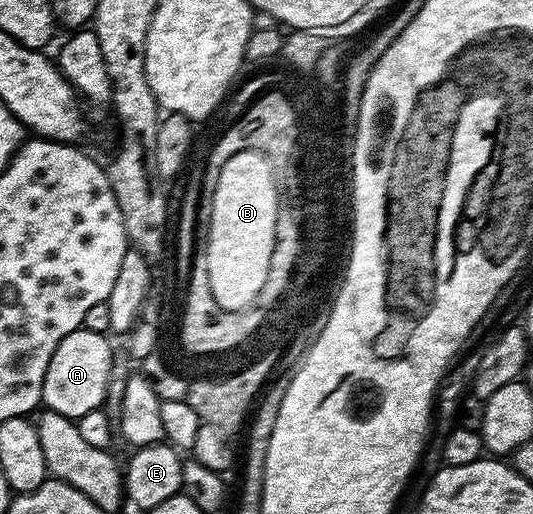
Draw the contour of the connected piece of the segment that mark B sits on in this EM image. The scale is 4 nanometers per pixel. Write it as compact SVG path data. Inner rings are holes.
M259 151L235 153L227 161L215 185L214 201L211 205L210 225L207 228L207 272L215 301L223 310L241 313L256 304L257 295L263 289L275 249L278 227L279 190L273 180L275 168L266 155Z

